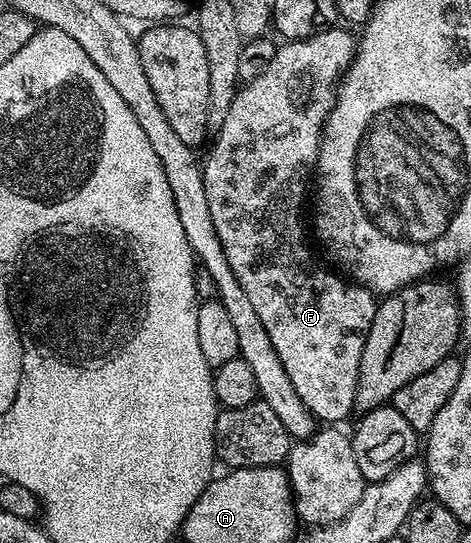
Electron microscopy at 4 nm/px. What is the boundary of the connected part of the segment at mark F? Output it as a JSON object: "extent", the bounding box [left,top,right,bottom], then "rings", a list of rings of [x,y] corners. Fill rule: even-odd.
{"extent":[202,26,378,426],"rings":[[[333,26],[317,32],[315,36],[307,36],[304,40],[290,40],[281,43],[277,47],[274,58],[270,58],[270,66],[258,74],[258,78],[247,81],[237,91],[234,102],[230,102],[230,114],[226,114],[226,122],[214,133],[216,140],[212,144],[212,149],[208,152],[208,157],[203,157],[202,167],[204,174],[206,200],[210,206],[211,221],[214,222],[214,230],[218,234],[218,240],[226,254],[226,261],[230,264],[230,269],[234,272],[235,278],[242,286],[242,291],[250,298],[250,306],[254,306],[254,314],[258,314],[258,319],[262,321],[262,326],[266,326],[266,334],[270,334],[270,342],[282,362],[282,370],[286,370],[286,378],[290,378],[290,386],[298,394],[302,406],[310,413],[313,421],[323,422],[328,426],[336,426],[348,415],[353,415],[356,406],[356,387],[358,386],[358,370],[362,366],[362,346],[366,346],[366,334],[370,334],[370,322],[374,322],[374,314],[378,303],[374,293],[365,288],[363,284],[347,282],[344,284],[343,275],[335,276],[328,272],[324,264],[319,264],[312,257],[312,248],[308,245],[308,240],[304,237],[304,180],[296,176],[302,175],[311,177],[316,166],[316,156],[320,152],[320,137],[324,135],[324,124],[328,120],[328,115],[332,113],[332,106],[336,103],[336,89],[338,81],[348,71],[352,64],[352,58],[356,54],[358,43],[355,35],[351,36],[347,32],[347,27]]]}

